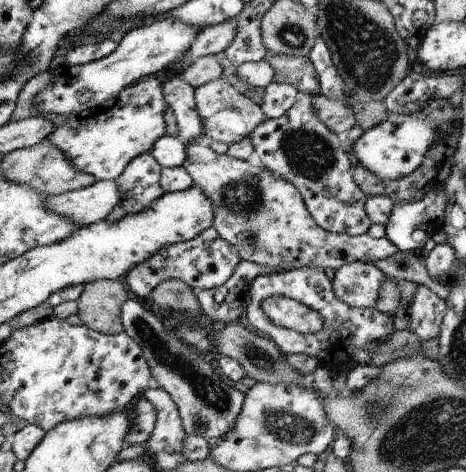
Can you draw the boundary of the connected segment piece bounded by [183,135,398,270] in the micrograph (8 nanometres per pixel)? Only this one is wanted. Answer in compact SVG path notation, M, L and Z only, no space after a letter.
M204 135L195 138L185 145L186 158L183 167L193 178L193 184L199 186L213 201L213 227L220 238L229 242L245 261L261 264L263 267L274 267L276 270L299 269L302 267L332 268L344 267L354 261L364 263L376 262L390 258L398 252L398 247L388 237L372 238L368 233L350 236L348 233L331 233L316 223L307 208L300 190L290 181L274 174L270 169L252 166L230 155L219 155L210 146L210 140Z

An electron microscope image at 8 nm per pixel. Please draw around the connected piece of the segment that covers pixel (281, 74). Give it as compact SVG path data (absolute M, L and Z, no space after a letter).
M270 52L264 60L274 69L274 81L291 84L303 93L316 96L321 94L321 83L309 57Z

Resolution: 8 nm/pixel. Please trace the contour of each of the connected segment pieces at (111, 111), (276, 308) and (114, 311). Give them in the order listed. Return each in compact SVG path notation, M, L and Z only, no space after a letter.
M49 70L39 72L22 88L10 121L30 117L42 117L53 124L53 129L40 143L58 147L66 160L83 173L94 176L97 181L115 181L137 156L150 152L153 144L166 135L164 112L167 109L162 92L162 79L152 75L124 87L113 99L83 114L55 115L39 111L37 96L53 82Z
M271 296L261 302L264 314L276 325L302 334L317 333L323 318L306 304L286 296Z
M97 280L84 285L77 300L77 315L83 324L107 335L117 335L125 330L121 311L128 302L128 292L122 282Z

